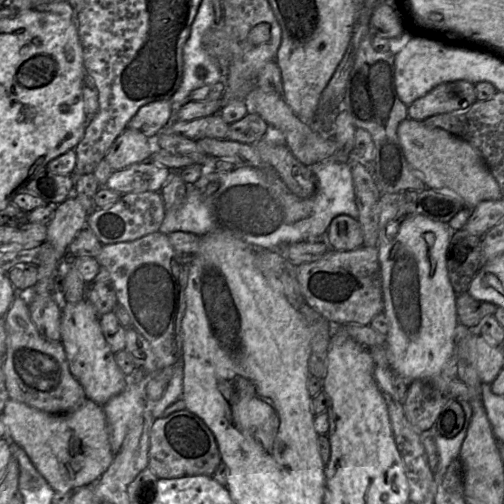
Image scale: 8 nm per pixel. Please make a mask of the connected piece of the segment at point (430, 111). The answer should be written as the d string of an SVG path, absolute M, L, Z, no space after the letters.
M457 80L437 85L407 107L409 118L423 121L442 113L467 110L477 100L475 84Z

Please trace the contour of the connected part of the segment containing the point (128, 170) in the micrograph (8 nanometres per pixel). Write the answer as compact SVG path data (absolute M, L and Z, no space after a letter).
M150 160L113 171L105 187L118 193L160 192L170 177L169 168Z

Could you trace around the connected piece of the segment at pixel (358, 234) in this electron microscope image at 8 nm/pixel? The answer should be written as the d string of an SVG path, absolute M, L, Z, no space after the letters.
M344 214L334 217L326 232L326 242L335 250L354 250L363 246L363 233L358 219Z

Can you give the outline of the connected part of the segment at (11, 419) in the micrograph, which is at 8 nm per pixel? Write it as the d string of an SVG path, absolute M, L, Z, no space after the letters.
M8 399L2 411L7 438L21 447L55 492L95 484L113 460L103 407L90 399L77 409L52 414Z

